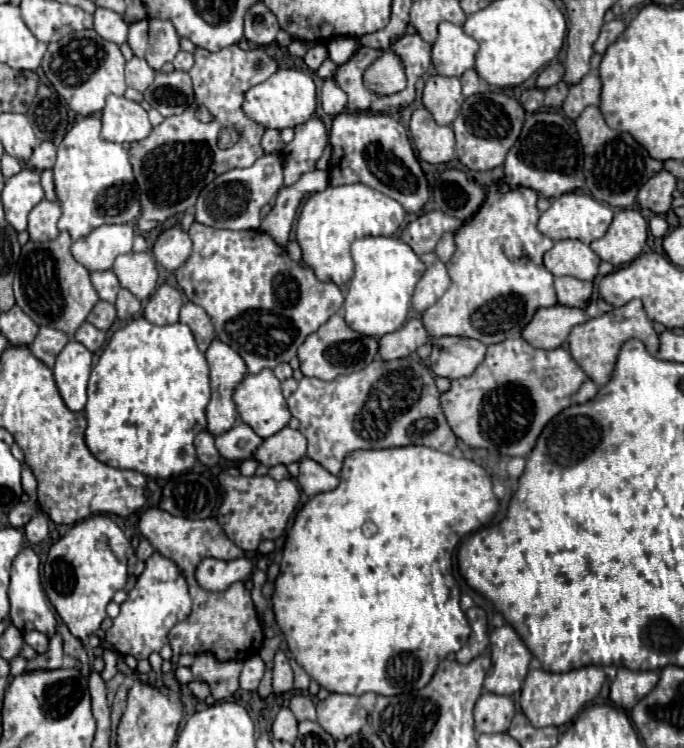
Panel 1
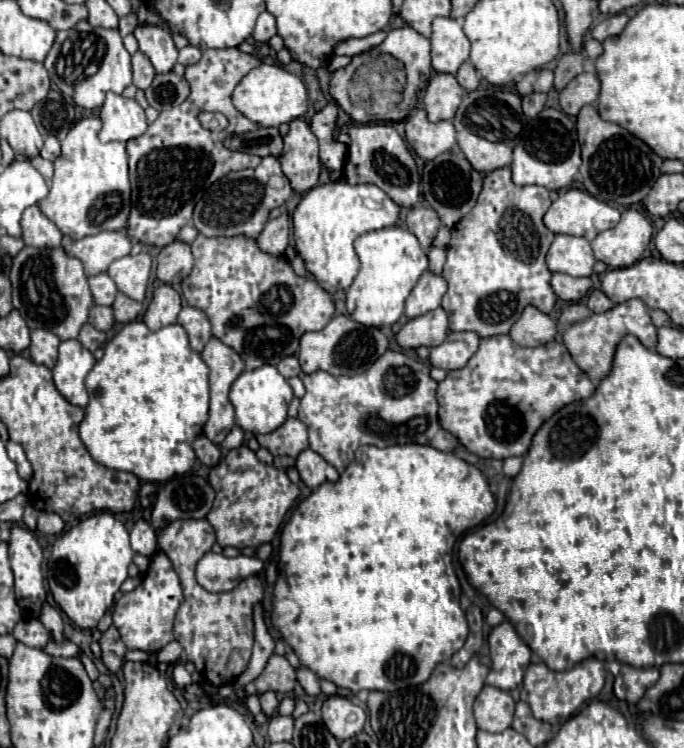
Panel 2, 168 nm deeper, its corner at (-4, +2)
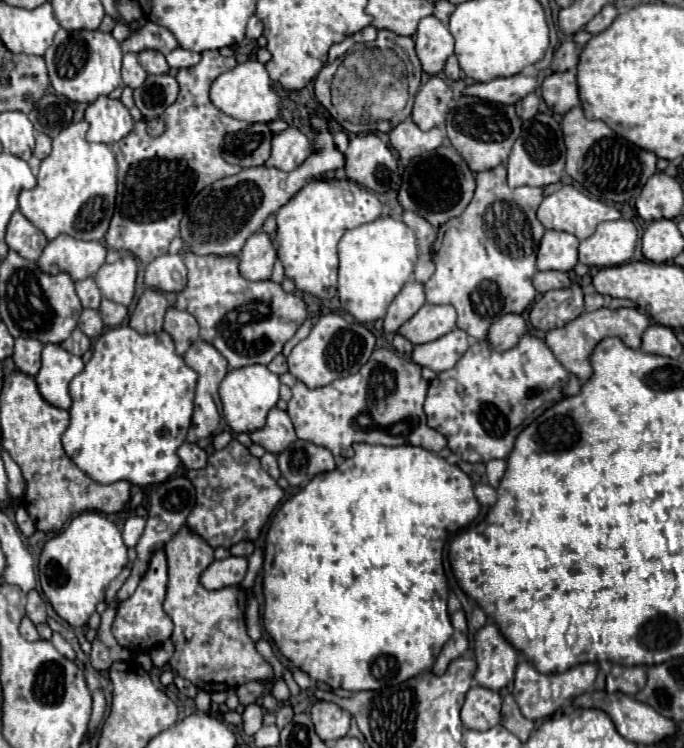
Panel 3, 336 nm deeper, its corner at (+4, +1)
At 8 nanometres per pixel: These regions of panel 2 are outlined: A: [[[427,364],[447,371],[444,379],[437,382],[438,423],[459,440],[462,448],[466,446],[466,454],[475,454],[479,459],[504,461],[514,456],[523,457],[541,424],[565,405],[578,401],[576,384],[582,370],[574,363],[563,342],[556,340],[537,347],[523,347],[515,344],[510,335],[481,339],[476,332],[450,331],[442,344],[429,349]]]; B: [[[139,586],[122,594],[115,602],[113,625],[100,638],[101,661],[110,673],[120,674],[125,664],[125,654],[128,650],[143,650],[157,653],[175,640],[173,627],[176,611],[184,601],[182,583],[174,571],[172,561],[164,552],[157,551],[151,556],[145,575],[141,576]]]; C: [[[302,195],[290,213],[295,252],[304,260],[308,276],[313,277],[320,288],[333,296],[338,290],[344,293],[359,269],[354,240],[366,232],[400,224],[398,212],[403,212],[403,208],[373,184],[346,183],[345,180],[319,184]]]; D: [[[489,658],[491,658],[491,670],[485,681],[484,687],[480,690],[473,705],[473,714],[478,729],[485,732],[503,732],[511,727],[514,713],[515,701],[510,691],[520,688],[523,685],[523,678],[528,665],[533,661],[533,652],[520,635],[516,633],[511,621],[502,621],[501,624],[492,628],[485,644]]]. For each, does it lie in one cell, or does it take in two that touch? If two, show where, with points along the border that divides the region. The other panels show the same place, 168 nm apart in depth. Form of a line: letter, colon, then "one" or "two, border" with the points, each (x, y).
A: two, border (481, 339), (477, 349), (461, 368), (449, 369), (447, 371)
B: two, border (113, 625), (119, 631), (123, 643), (129, 649)
C: one
D: two, border (485, 685), (494, 685), (509, 691)

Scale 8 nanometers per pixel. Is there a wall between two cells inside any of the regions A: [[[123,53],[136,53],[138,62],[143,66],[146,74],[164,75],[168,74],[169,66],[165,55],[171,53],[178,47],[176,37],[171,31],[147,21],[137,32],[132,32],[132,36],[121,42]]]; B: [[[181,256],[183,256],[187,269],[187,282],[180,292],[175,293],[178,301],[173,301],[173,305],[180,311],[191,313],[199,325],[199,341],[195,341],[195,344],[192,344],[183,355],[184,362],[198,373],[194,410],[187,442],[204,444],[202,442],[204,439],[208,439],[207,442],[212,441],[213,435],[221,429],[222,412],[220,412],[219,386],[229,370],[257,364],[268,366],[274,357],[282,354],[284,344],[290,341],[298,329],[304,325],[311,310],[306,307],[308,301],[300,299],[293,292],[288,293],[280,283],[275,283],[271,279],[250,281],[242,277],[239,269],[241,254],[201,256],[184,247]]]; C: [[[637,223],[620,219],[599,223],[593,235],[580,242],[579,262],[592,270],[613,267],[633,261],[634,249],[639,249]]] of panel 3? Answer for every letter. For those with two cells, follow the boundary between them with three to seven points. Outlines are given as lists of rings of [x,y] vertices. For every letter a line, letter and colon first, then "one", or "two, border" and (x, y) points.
A: two, border (136, 53), (144, 48), (154, 48), (164, 55)
B: two, border (199, 339), (202, 338), (211, 344), (225, 359), (229, 369)
C: one

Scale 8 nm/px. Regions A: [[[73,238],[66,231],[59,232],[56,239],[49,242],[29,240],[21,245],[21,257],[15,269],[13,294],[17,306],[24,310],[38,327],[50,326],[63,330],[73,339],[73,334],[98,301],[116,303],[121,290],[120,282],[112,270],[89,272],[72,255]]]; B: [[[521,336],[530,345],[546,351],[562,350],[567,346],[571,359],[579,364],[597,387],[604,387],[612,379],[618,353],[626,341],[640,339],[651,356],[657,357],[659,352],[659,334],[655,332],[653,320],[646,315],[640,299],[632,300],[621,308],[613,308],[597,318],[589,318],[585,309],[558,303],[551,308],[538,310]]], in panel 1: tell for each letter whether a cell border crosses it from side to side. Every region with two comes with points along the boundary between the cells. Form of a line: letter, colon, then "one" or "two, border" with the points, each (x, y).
A: two, border (90, 272), (90, 281), (97, 295), (101, 298)
B: two, border (589, 318), (576, 325), (570, 331), (566, 341), (567, 345)

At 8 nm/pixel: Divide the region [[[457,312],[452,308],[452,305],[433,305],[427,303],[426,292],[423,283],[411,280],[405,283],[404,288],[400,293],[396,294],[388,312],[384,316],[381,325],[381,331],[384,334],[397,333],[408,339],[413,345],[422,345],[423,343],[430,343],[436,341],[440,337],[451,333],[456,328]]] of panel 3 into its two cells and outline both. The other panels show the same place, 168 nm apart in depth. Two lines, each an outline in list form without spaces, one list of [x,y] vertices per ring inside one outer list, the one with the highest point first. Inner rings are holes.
[[[415,280],[408,281],[388,306],[388,312],[386,312],[384,320],[381,322],[381,325],[384,325],[384,328],[381,327],[381,331],[384,334],[398,332],[398,329],[408,319],[411,319],[422,306],[426,305],[426,302],[423,283]]]
[[[427,303],[408,319],[398,332],[413,345],[436,341],[456,328],[457,312],[452,305],[433,305]]]

